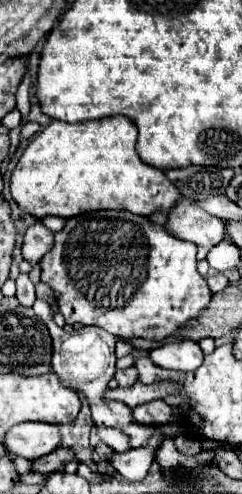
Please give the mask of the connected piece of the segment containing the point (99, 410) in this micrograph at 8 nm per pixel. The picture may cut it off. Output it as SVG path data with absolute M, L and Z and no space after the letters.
M37 299L33 305L35 315L47 325L51 339L53 339L53 363L51 369L53 373L59 377L61 385L67 389L73 389L77 393L83 393L89 401L91 407L91 417L95 421L95 425L103 427L117 427L123 433L127 433L131 437L131 447L141 447L147 443L147 439L153 435L153 427L147 425L139 425L131 419L131 409L127 409L127 405L123 405L121 401L107 401L105 393L109 391L109 381L113 379L115 373L115 343L117 337L107 333L105 329L99 327L81 327L79 331L67 331L65 327L55 325L53 321L53 311L51 307Z

